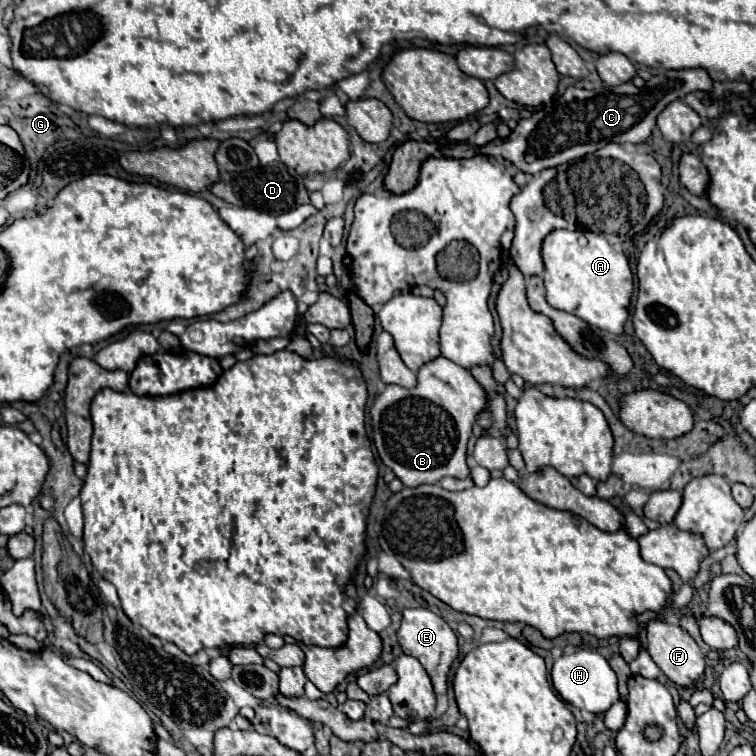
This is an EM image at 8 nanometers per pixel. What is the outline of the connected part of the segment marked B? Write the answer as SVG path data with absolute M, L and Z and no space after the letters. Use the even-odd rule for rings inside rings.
M438 356L436 360L430 360L418 370L416 388L406 390L400 386L386 386L386 390L374 400L372 428L378 456L384 466L388 466L396 474L396 478L408 488L416 488L420 484L436 484L444 476L464 480L470 476L470 468L466 464L466 446L472 436L476 416L480 412L486 412L488 406L488 394L484 392L482 384L466 368L454 364L444 356Z

